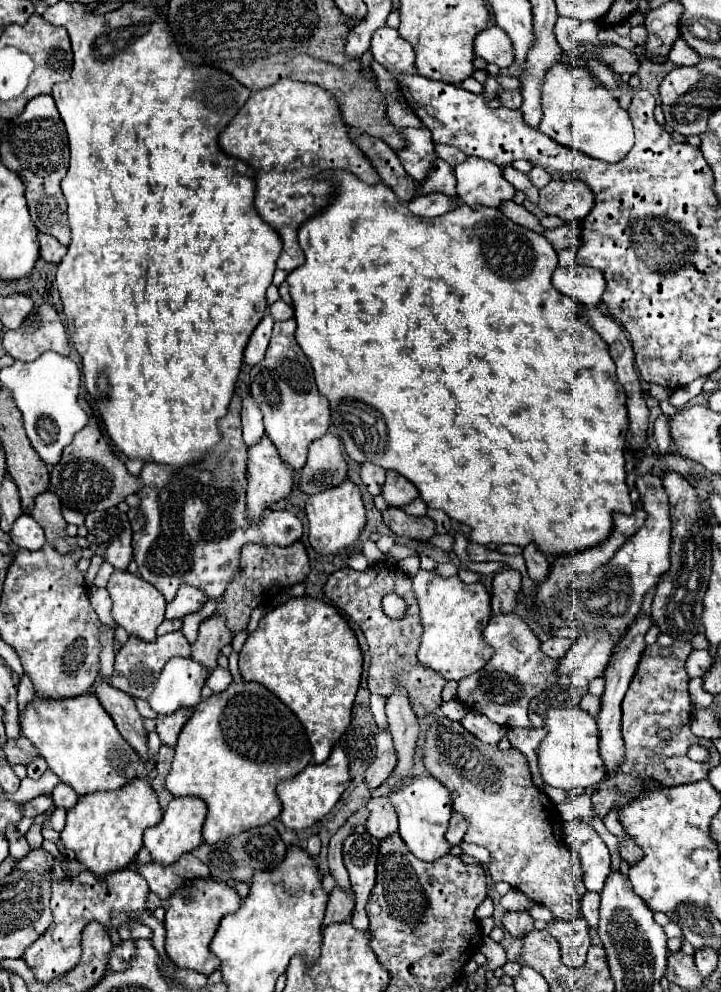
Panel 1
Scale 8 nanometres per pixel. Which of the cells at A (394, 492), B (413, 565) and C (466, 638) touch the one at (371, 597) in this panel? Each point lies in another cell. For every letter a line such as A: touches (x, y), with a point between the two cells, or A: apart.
A: apart
B: touches (403, 572)
C: touches (421, 635)

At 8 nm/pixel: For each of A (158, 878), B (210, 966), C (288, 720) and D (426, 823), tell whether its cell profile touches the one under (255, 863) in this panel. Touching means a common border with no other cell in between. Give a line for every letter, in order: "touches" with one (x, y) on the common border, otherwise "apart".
A: touches (202, 863)
B: touches (221, 880)
C: touches (235, 834)
D: apart

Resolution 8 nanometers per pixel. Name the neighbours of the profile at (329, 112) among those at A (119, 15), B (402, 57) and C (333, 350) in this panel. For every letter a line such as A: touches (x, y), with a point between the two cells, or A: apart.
A: touches (254, 181)
B: apart
C: touches (308, 218)

